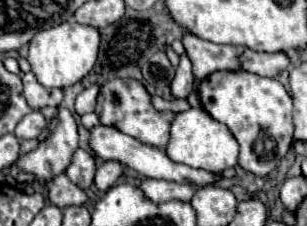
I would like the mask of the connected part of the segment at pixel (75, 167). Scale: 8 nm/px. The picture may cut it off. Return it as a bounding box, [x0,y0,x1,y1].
[67,149,95,189]

